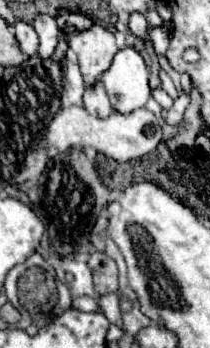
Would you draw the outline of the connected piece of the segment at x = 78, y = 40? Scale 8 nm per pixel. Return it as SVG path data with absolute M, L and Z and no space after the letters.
M93 22L91 28L77 32L75 36L67 36L67 42L79 56L85 84L95 84L95 80L109 68L117 52L115 34L99 22Z

